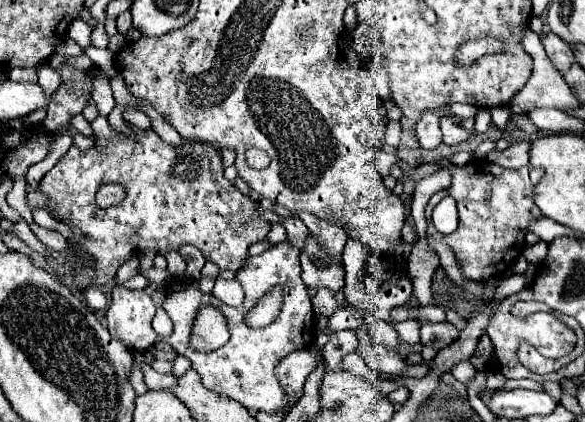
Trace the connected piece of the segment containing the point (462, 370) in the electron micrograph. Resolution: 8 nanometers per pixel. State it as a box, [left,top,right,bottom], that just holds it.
[451,359,475,385]

